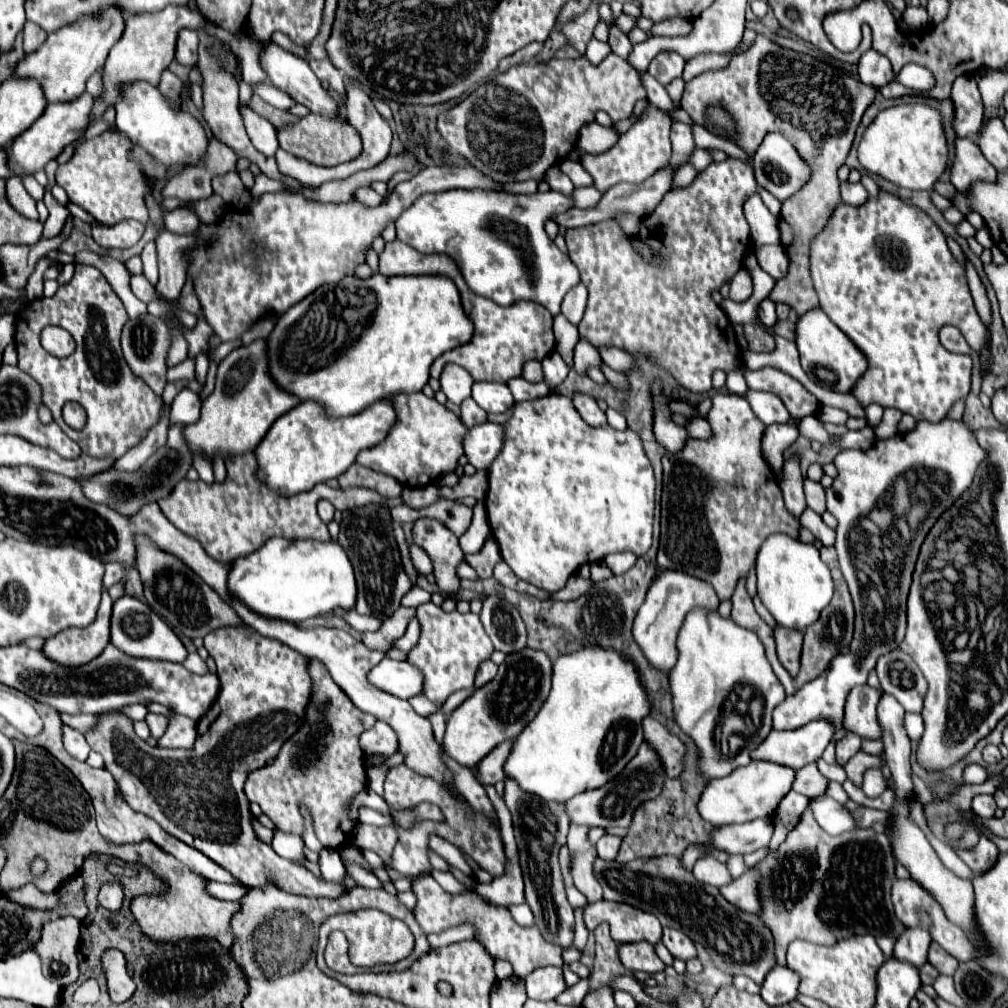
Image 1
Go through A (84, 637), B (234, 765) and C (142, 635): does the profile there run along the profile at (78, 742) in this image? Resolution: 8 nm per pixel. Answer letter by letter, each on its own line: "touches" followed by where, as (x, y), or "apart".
A: apart
B: touches (87, 742)
C: apart

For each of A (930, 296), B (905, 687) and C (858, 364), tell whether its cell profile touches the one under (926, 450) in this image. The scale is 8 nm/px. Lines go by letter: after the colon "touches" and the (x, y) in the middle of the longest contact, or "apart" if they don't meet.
A: touches (932, 421)
B: touches (882, 655)
C: apart

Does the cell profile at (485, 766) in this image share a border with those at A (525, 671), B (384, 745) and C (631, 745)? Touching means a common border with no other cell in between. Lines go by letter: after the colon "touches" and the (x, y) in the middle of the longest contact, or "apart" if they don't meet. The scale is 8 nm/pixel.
A: touches (494, 748)
B: apart
C: touches (505, 761)

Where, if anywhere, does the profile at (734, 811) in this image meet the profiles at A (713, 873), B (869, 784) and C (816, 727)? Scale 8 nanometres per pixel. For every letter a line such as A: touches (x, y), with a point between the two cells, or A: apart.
A: apart
B: apart
C: touches (775, 763)

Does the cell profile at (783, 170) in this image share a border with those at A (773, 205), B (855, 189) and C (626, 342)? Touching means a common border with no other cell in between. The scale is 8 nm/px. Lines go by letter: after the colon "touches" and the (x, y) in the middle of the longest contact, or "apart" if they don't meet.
A: touches (771, 193)
B: apart
C: touches (754, 176)

